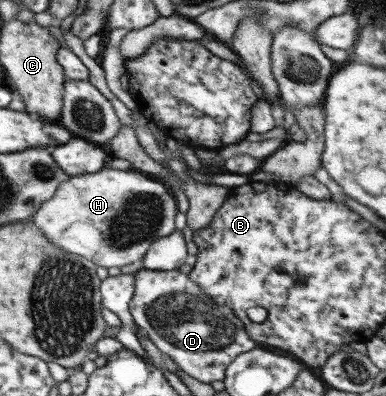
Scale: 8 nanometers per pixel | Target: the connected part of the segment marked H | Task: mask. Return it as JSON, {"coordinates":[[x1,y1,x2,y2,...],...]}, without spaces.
{"coordinates":[[108,165,98,172,64,180,56,194,30,218,56,246,115,272,143,260,151,244,175,230,177,200,170,187,141,171,116,170]]}

